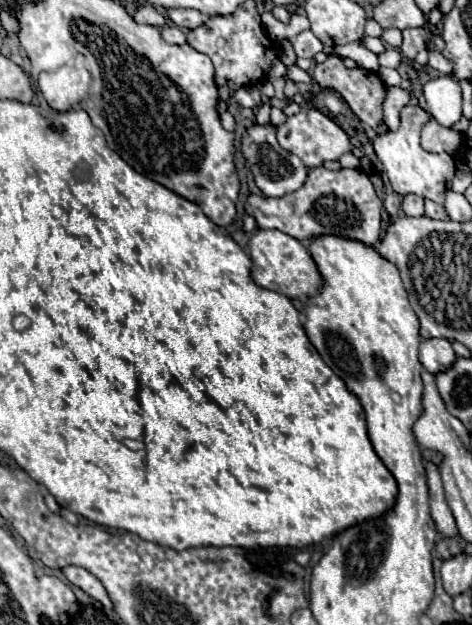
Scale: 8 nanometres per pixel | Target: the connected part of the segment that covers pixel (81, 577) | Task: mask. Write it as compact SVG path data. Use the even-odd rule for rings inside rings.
M76 565L62 567L62 573L66 575L66 579L68 579L72 585L80 587L80 589L82 589L84 593L88 593L92 599L100 601L100 603L104 605L104 609L112 609L112 601L108 599L108 593L106 593L104 585L102 585L92 573L88 573L86 569L76 567Z

